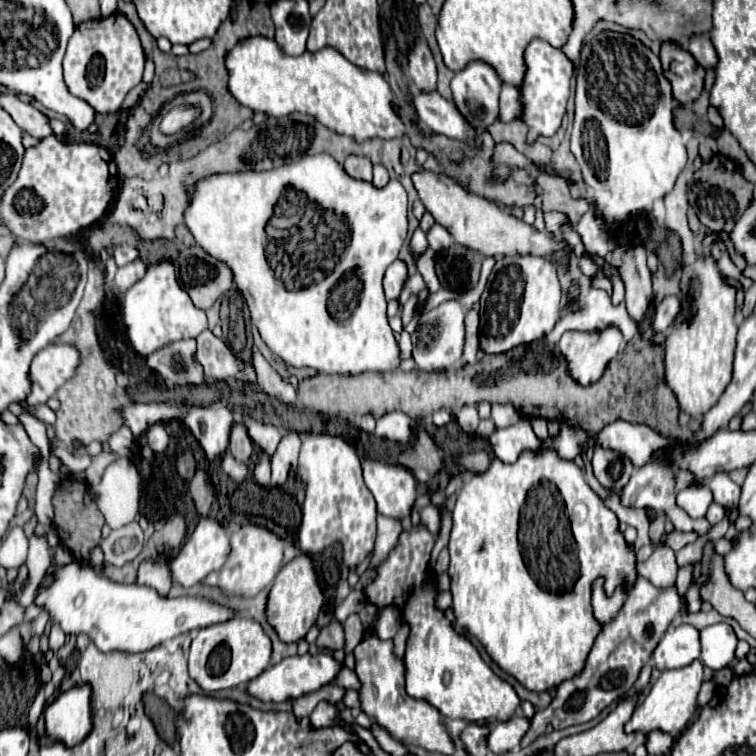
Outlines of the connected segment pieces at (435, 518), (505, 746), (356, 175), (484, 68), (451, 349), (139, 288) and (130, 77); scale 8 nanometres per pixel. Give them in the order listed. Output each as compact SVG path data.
M429 505L420 512L421 523L434 535L438 536L441 529L440 515L438 509Z
M515 715L505 723L497 723L487 737L489 751L493 751L495 755L503 755L515 749L523 739L523 735L527 733L527 729L529 729L529 721L523 715Z
M349 155L343 163L343 169L347 171L347 175L351 175L353 179L359 179L359 181L371 181L371 171L373 171L373 165L369 163L369 159L365 157L357 157L357 155Z
M471 61L467 69L455 73L451 81L453 101L469 123L485 129L497 121L501 85L493 67L483 61Z
M443 301L439 307L435 307L433 311L425 313L419 319L419 325L413 333L413 359L419 369L435 373L443 371L445 367L461 359L461 347L465 339L463 319L465 319L465 309L457 301Z
M161 261L151 265L141 281L137 281L127 293L123 303L123 315L119 317L121 327L135 347L135 351L143 357L153 351L177 341L197 337L203 329L207 329L205 311L193 307L189 295L179 287L175 277L175 267L169 261Z
M115 13L115 17L85 21L75 27L63 59L63 77L71 95L87 101L97 113L115 113L127 93L141 81L143 65L145 53L137 31L127 17Z

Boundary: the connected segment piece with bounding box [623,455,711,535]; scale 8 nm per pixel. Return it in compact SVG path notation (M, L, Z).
M657 455L657 463L649 463L649 467L639 467L633 473L627 487L623 489L623 505L665 511L677 531L697 531L699 535L705 535L711 525L707 521L693 521L681 507L677 507L675 495L677 495L675 493L675 471L673 467L669 467L669 463L665 463L665 459L661 459L661 455Z

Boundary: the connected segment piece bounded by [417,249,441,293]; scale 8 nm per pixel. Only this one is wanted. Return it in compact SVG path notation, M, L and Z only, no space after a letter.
M425 249L425 253L421 253L421 255L417 257L417 269L419 269L419 273L423 275L423 279L425 279L425 283L427 283L427 289L429 289L431 293L435 293L435 291L441 289L439 279L437 279L437 275L435 275L433 255L435 255L433 249Z

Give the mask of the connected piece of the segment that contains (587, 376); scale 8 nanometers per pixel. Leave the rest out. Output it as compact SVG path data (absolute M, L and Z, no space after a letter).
M615 327L597 333L567 331L559 341L559 351L567 361L569 377L587 387L603 375L607 363L617 355L621 343L623 335Z

